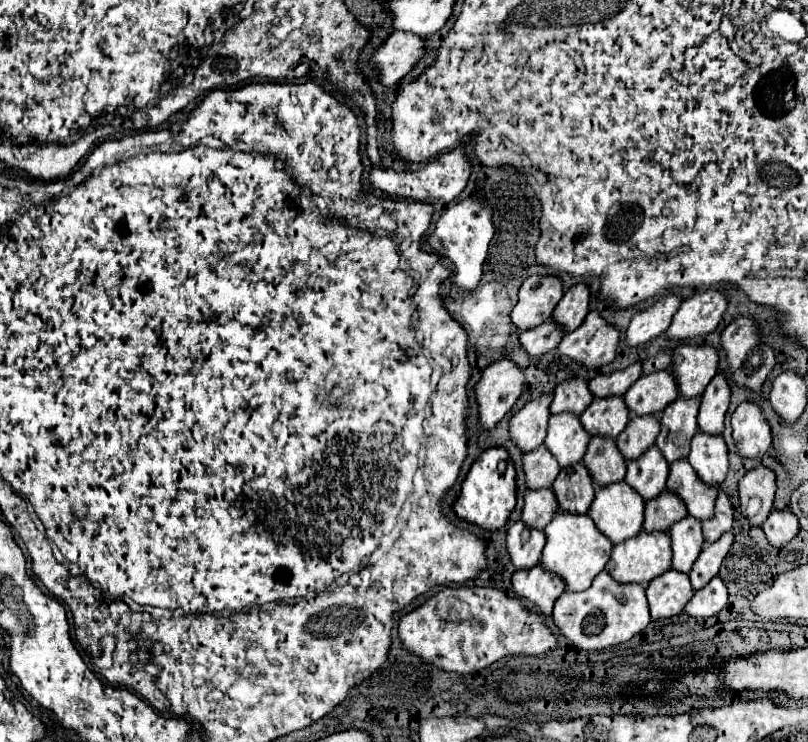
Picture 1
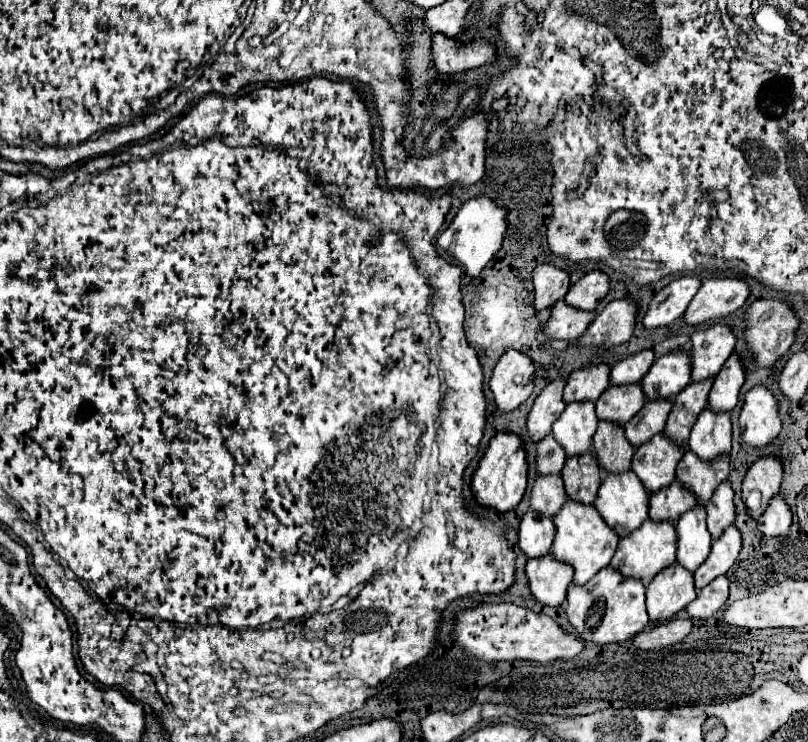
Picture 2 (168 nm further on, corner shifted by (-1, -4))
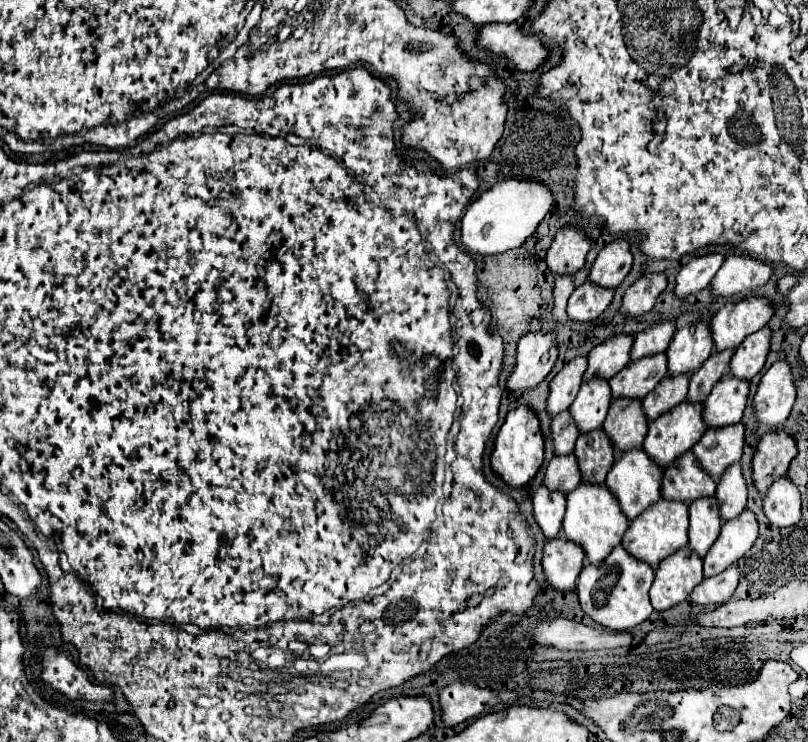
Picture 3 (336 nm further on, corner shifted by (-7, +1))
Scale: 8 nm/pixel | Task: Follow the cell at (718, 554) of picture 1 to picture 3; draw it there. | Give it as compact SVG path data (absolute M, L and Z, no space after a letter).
M749 510L723 524L719 538L703 558L705 578L711 578L733 566L757 540L757 520Z

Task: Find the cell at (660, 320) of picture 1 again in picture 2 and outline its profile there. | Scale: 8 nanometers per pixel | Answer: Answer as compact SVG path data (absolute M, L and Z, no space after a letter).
M695 275L673 279L649 303L647 315L643 319L645 327L663 327L673 323L677 317L685 313L689 301L695 297L699 287L701 287L701 279Z

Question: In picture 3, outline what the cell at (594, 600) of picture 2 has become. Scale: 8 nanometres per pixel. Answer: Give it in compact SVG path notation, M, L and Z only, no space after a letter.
M621 546L597 566L585 566L579 574L577 594L583 612L597 624L609 628L611 632L625 632L643 624L651 614L653 606L649 600L649 588L653 584L655 572L649 564L639 562Z

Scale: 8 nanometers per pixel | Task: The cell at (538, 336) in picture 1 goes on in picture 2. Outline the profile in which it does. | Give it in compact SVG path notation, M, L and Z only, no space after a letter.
M561 299L555 303L551 317L543 323L543 333L547 333L547 337L575 341L579 335L583 335L583 331L587 331L593 319L595 311L579 311Z

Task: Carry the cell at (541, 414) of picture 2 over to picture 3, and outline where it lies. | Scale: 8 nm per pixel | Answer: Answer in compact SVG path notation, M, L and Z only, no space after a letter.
M575 358L551 380L549 384L549 398L547 398L547 412L551 418L565 412L581 386L581 376L587 370L587 358Z

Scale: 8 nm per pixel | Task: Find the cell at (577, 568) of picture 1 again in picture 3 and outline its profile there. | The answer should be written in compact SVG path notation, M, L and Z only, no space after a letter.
M581 482L573 492L567 496L567 512L563 518L563 534L569 542L579 544L585 550L585 556L591 564L601 564L609 554L611 548L621 544L623 534L629 526L625 514L619 508L617 498L607 490L607 486L593 486Z

